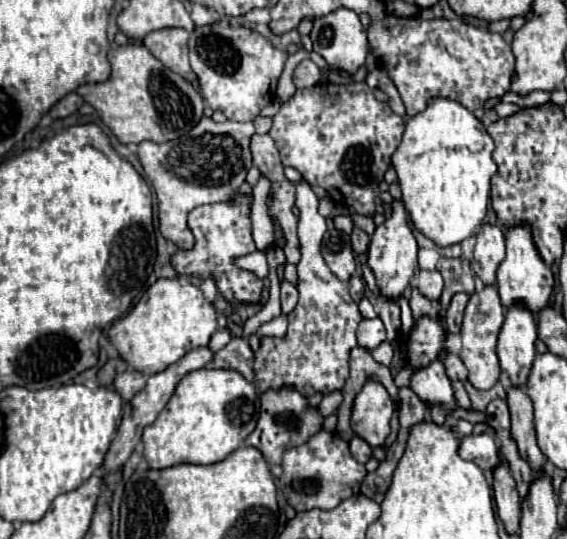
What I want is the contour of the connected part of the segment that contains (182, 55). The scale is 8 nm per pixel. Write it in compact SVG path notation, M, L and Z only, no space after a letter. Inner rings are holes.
M158 29L148 33L142 39L142 45L150 49L154 57L158 57L168 69L182 75L186 81L194 83L196 73L188 63L188 31L184 29Z

